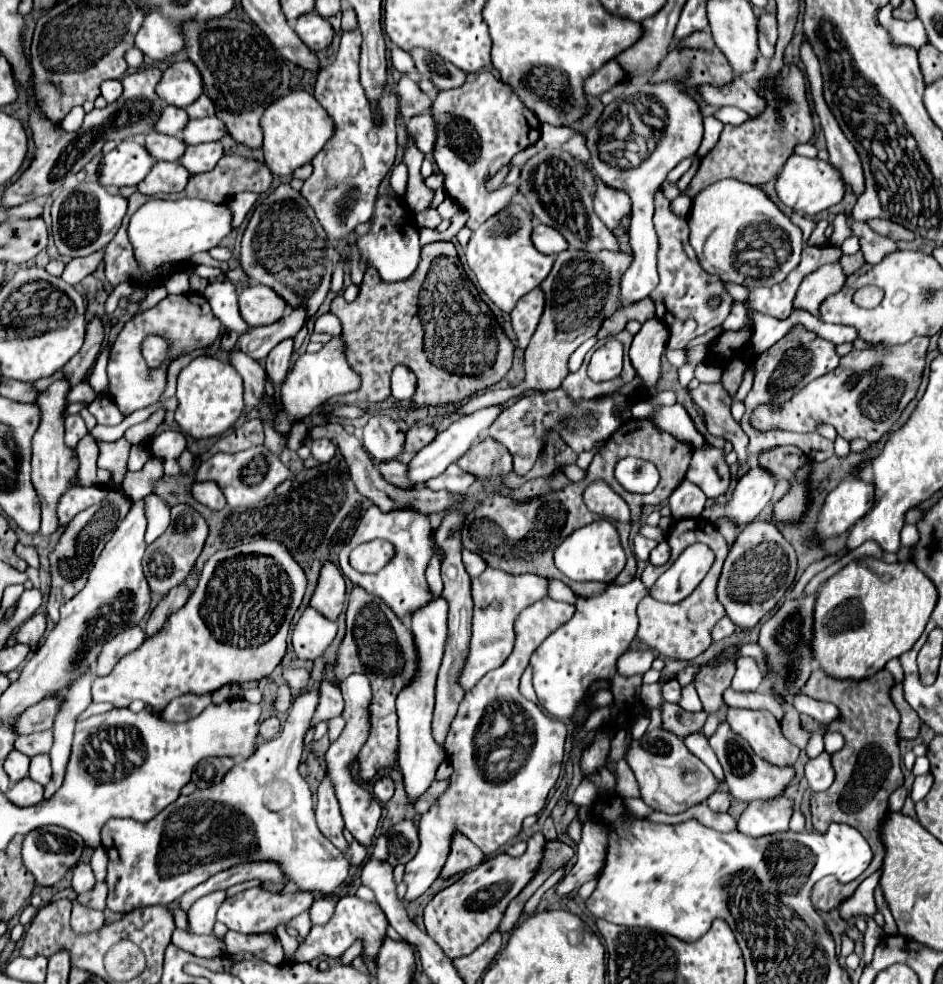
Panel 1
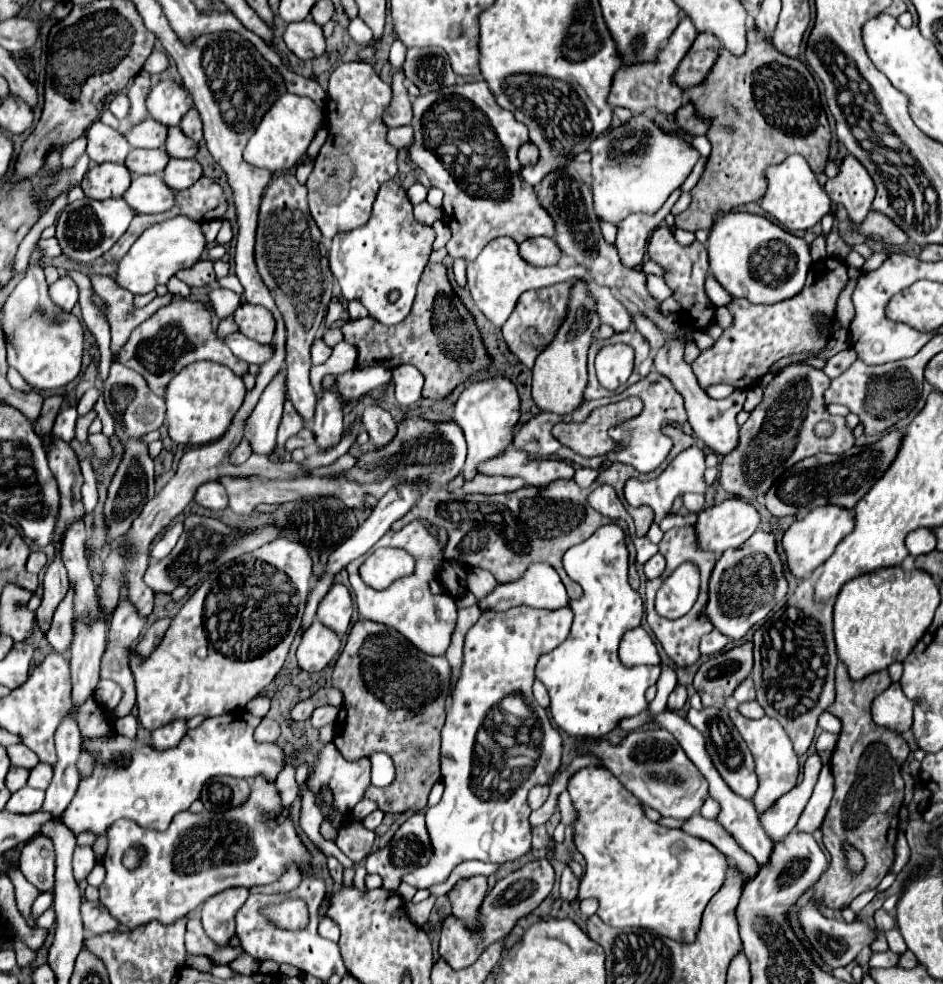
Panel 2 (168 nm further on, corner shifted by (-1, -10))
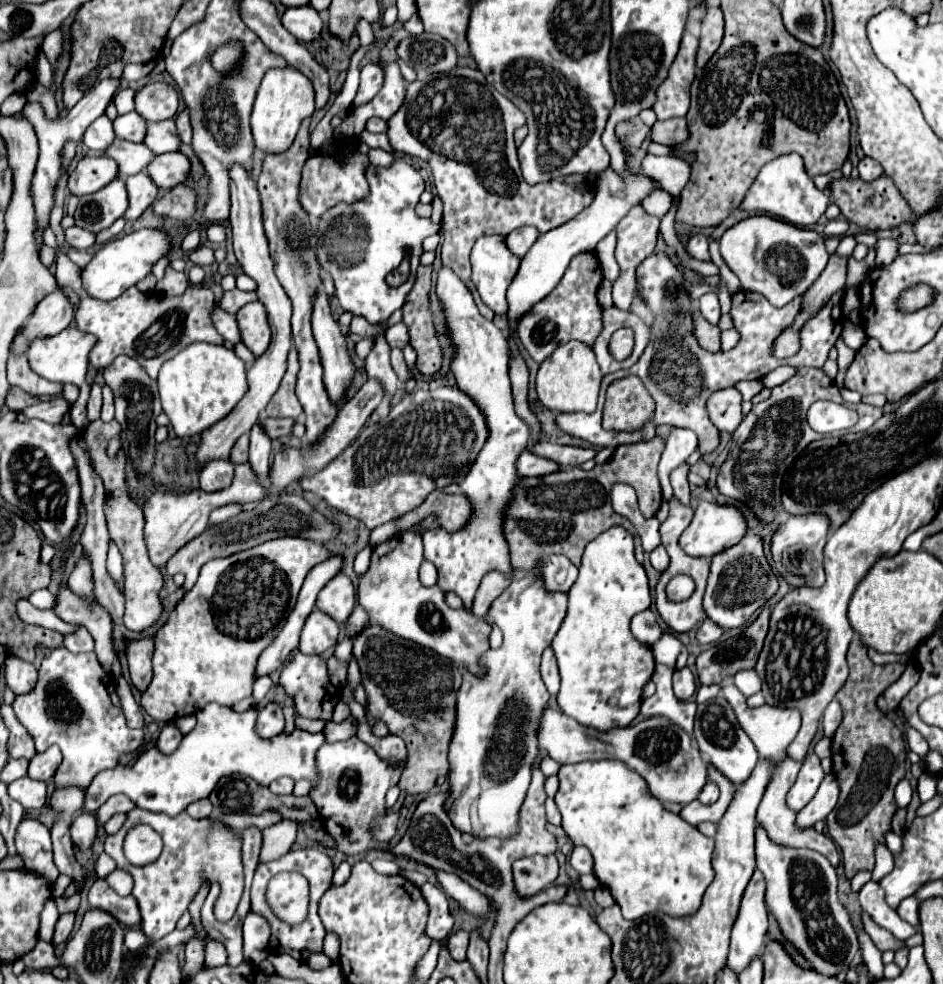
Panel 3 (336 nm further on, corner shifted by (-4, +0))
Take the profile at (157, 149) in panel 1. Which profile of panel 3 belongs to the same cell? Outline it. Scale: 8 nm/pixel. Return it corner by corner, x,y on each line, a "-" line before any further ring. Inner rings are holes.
115,140
105,154
119,164
119,174
125,176
145,170
155,158
155,154
145,144
133,144
129,140

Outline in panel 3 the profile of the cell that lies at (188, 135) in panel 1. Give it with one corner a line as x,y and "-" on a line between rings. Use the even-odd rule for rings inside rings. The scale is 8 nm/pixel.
173,120
151,122
149,124
149,134
145,136
145,144
155,154
165,154
165,152
179,150
181,138
175,134
175,122

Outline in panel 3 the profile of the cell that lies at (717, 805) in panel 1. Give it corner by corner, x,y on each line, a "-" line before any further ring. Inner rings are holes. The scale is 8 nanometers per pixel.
707,782
705,788
703,788
701,794
699,794
699,800
701,800
703,804
713,804
717,798
719,798
719,790
717,790
717,786
715,786
713,782

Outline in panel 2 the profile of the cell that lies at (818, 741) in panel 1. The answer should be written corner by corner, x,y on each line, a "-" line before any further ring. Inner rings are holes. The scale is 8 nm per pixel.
818,754
808,756
806,764
804,764
804,778
802,784
798,784
796,788
792,788
788,794
784,794
768,812
764,812
760,816
764,830
768,832
768,836
776,842
780,838
784,838
786,834
790,834
796,828
796,822
804,810
804,806
808,804
814,784
818,780
822,762

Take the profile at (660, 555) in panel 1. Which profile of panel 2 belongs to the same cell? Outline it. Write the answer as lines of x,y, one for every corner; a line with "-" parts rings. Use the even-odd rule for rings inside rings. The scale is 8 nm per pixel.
662,554
652,556
652,558
644,564
644,574
646,574
646,578
648,578
648,580
658,578
658,576
664,572
664,566
666,566
666,560
664,560

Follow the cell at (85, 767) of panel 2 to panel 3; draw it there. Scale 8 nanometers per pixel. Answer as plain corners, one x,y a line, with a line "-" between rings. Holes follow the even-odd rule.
59,646
43,658
35,688
13,700
15,716
35,740
37,752
45,752
53,744
63,752
63,762
55,774
55,786
75,784
87,788
95,774
113,768
121,754
133,752
143,744
145,732
127,728
115,684
111,700
111,678
105,676
109,674
105,674
93,652
73,654
65,646

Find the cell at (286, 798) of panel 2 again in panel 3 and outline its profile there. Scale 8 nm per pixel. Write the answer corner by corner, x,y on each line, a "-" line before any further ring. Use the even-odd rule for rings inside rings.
279,778
279,780
275,780
271,786
269,786
269,790
273,792
273,794
279,794
279,796
287,796
287,794
293,794
293,786
295,786
295,780
293,778

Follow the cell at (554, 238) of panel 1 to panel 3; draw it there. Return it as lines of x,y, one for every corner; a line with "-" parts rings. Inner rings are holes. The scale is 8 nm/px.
533,226
521,228
521,230
513,230
513,232
507,236
507,246
509,246
509,250
511,250
515,256
523,258
523,256
529,252
529,248
537,242
539,236
541,236
539,230
533,228

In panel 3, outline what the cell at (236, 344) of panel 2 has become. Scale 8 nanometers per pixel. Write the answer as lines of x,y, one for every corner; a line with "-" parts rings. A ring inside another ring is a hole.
215,306
215,312
213,312
213,324
215,324
217,332
219,332
227,342
231,342
231,344
239,344
239,342
241,342
241,334
239,334
235,316
225,314
219,306

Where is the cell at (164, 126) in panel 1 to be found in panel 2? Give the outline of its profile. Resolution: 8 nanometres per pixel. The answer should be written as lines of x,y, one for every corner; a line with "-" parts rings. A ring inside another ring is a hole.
142,120
124,132
132,148
162,148
166,140
166,126
156,120

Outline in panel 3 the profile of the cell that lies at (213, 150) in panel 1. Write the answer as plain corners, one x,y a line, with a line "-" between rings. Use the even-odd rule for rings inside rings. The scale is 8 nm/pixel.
167,152
167,154
157,156
149,164
147,172
159,188
169,190
169,188
185,182
185,178
191,172
191,160
183,152

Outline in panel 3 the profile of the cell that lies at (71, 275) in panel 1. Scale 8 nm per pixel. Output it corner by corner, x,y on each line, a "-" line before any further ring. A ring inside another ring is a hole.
57,286
51,294
47,294
39,304
35,314
27,320
23,332
15,338
13,348
17,352
25,352
27,344
37,336
53,336
67,328
73,320
73,304
63,292
63,286

